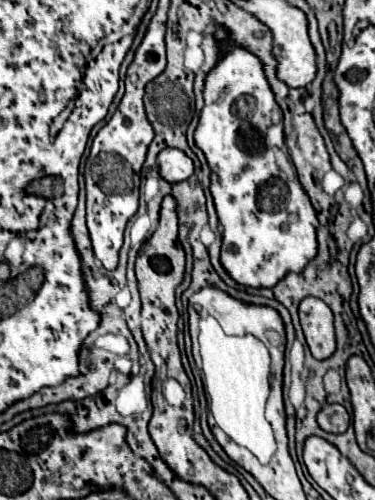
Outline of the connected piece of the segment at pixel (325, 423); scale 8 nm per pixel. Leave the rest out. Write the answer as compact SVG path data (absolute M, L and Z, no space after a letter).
M334 403L334 405L324 405L320 409L316 421L326 433L344 433L348 429L350 417L342 405Z

